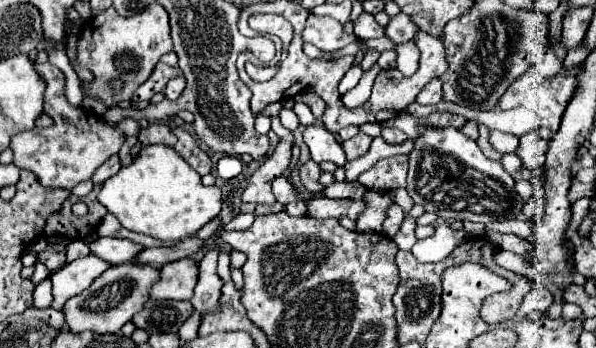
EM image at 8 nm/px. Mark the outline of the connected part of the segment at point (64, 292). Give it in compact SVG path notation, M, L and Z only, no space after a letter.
M89 253L87 257L67 263L57 273L51 273L49 279L53 281L53 297L55 297L51 307L61 311L65 301L71 299L71 295L79 295L81 291L85 291L93 283L93 279L103 271L107 271L109 267L111 263Z

